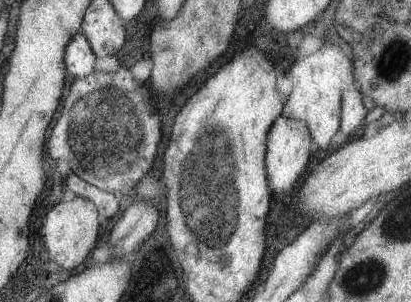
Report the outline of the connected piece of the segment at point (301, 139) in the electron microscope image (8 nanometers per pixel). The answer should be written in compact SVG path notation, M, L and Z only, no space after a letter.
M278 116L270 126L265 147L265 170L271 189L276 193L290 193L310 169L314 157L309 153L311 137L307 125L296 118Z

